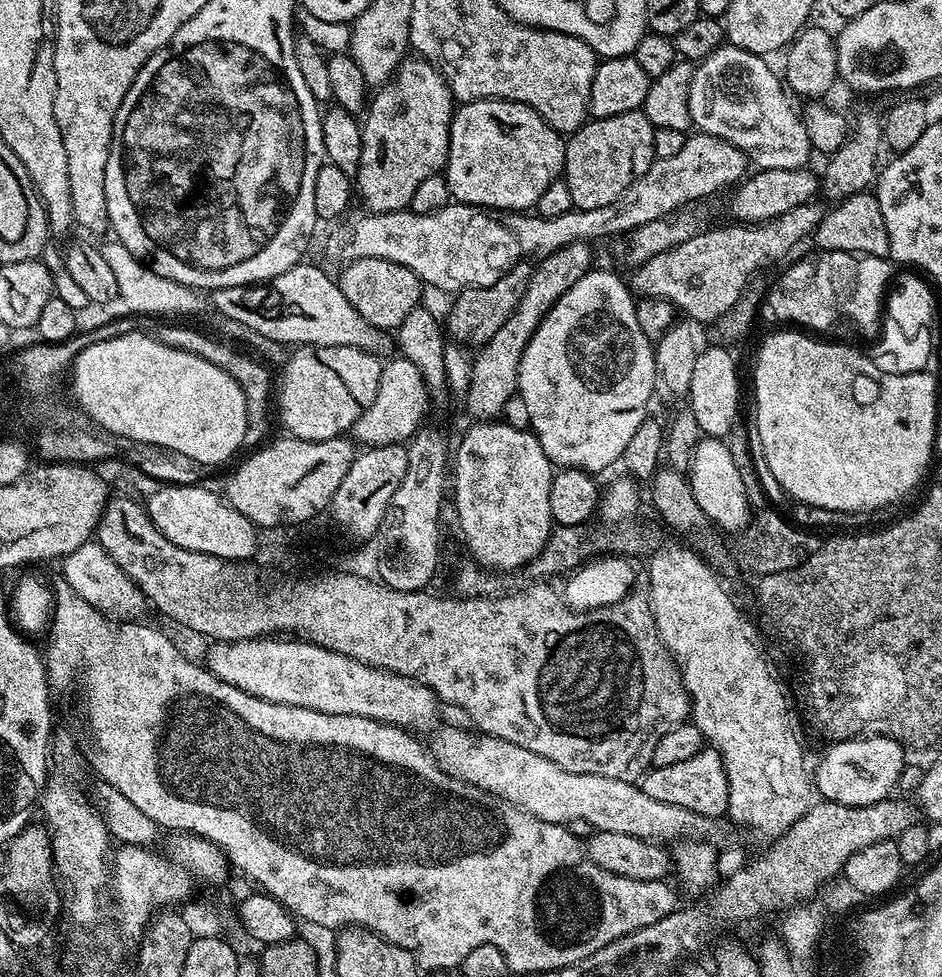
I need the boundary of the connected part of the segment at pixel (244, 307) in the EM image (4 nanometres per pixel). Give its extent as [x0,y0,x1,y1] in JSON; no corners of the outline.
[211,263,381,353]

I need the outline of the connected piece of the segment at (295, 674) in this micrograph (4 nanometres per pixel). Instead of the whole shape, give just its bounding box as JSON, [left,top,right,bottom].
[206,638,437,730]

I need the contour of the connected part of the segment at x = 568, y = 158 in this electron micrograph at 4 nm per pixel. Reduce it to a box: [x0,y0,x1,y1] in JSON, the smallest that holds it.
[562,110,656,214]

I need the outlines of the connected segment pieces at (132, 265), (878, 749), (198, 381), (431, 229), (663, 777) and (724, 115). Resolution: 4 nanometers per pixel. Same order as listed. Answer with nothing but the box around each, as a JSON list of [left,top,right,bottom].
[[99,240,206,317],[814,738,906,806],[72,330,249,468],[324,202,523,294],[639,746,728,818],[690,43,814,170]]

